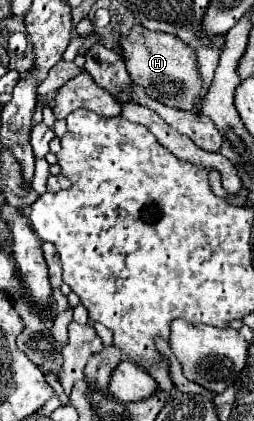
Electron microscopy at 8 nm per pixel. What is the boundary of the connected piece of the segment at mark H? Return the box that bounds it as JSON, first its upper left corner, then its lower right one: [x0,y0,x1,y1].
[120,25,202,111]

